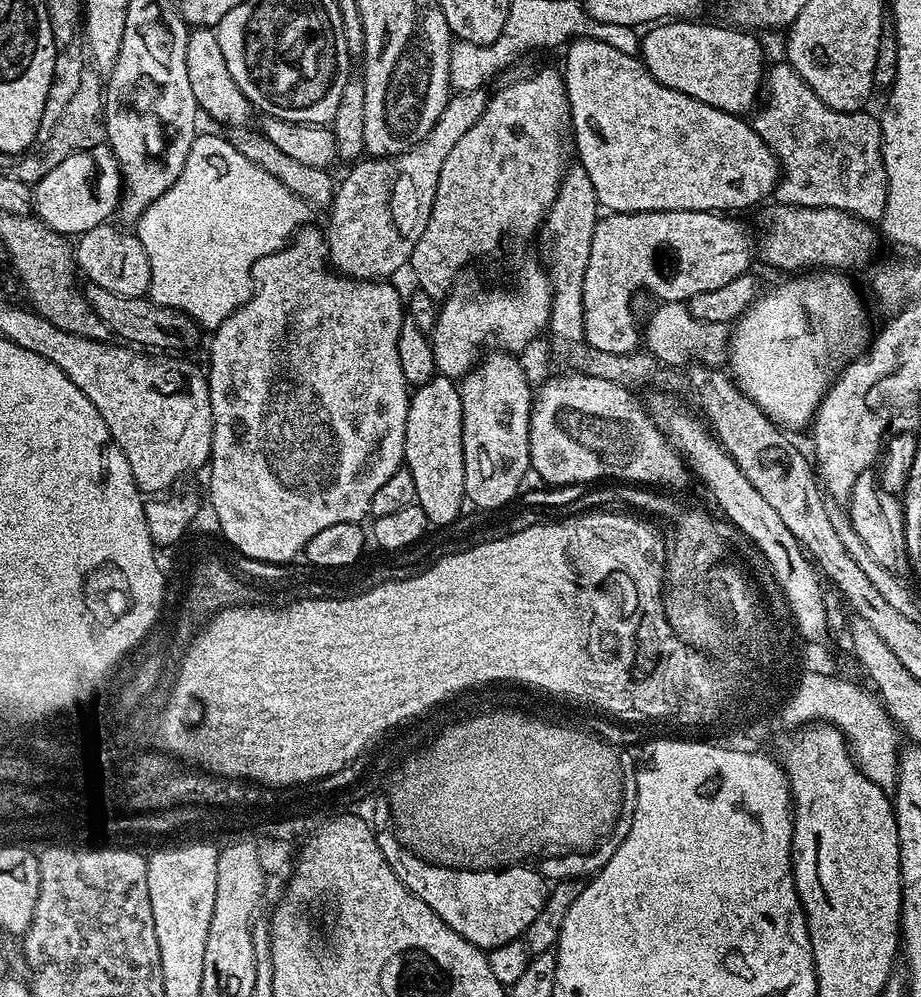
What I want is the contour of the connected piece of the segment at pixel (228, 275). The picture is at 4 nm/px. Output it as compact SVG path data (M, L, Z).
M197 135L182 172L172 186L155 200L134 225L150 258L148 296L156 304L184 312L201 329L214 330L234 310L252 297L252 267L258 258L282 250L285 244L309 223L310 205L298 198L278 178L254 166L246 154L238 154L223 136Z

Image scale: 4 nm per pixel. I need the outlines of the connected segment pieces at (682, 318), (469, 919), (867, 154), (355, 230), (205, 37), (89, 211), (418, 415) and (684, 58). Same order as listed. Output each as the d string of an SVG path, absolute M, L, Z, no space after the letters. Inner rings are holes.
M666 300L655 306L657 308L653 310L648 325L643 325L642 328L643 343L654 358L658 358L661 364L677 370L683 369L691 356L696 359L693 361L701 365L710 368L721 367L728 350L729 325L698 322L688 312L687 303L679 300Z
M408 852L385 854L384 857L408 891L422 898L422 902L426 902L450 930L462 934L462 938L475 948L491 950L521 939L526 926L534 922L546 899L545 877L531 866L512 867L504 872L504 876L468 876L468 872L440 872L440 868L428 872L428 868L424 868L420 860L412 860Z
M787 62L773 68L771 65L770 88L771 84L772 97L768 105L757 107L750 123L780 163L781 177L774 193L775 199L781 204L798 205L799 208L838 209L862 220L878 222L885 214L889 196L879 119L871 116L868 110L843 112L826 106L826 102L806 86L804 79Z
M483 90L455 91L434 129L407 151L397 156L364 158L349 167L353 168L344 181L339 181L332 198L332 217L326 227L328 259L337 273L353 280L383 281L411 261L414 246L418 246L418 238L430 222L442 165L459 138L485 112L488 96L480 96Z
M192 28L186 42L186 75L190 77L190 86L194 89L196 107L212 120L228 124L229 129L248 128L251 125L254 109L252 103L238 90L238 82L230 78L226 58L222 55L222 46L218 46L215 28Z
M101 142L84 152L71 152L43 174L45 176L34 184L34 212L42 223L55 232L76 238L117 215L122 181L116 155L107 143Z
M436 375L419 385L409 397L406 420L406 442L404 443L405 467L414 478L416 501L431 525L438 528L449 527L463 513L466 504L465 458L462 454L462 404L459 387L451 377Z
M672 18L667 22L657 23L643 33L638 44L638 55L644 62L648 73L662 86L670 86L670 90L678 90L682 94L690 94L698 102L706 102L706 106L714 106L723 112L748 114L757 107L756 99L760 96L760 87L766 84L766 64L764 68L764 48L751 36L748 30L739 27L723 28L720 24L696 24L692 18Z

